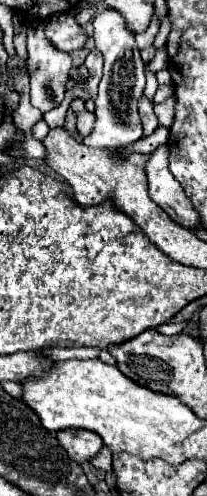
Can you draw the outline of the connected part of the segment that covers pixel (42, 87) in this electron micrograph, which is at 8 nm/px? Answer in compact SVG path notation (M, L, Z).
M32 20L28 26L28 70L30 70L30 98L32 104L44 114L52 108L56 108L64 100L66 82L72 72L72 58L66 52L56 52L56 48L48 46L48 40L44 40L44 22Z

